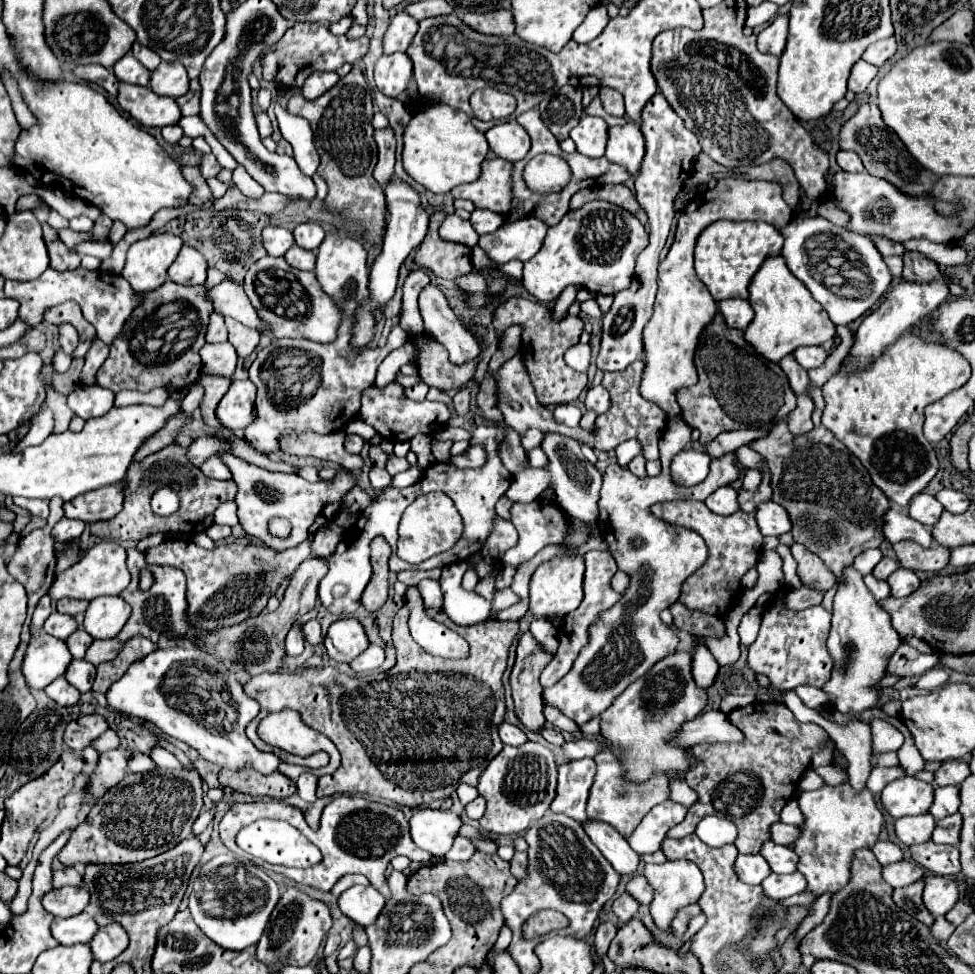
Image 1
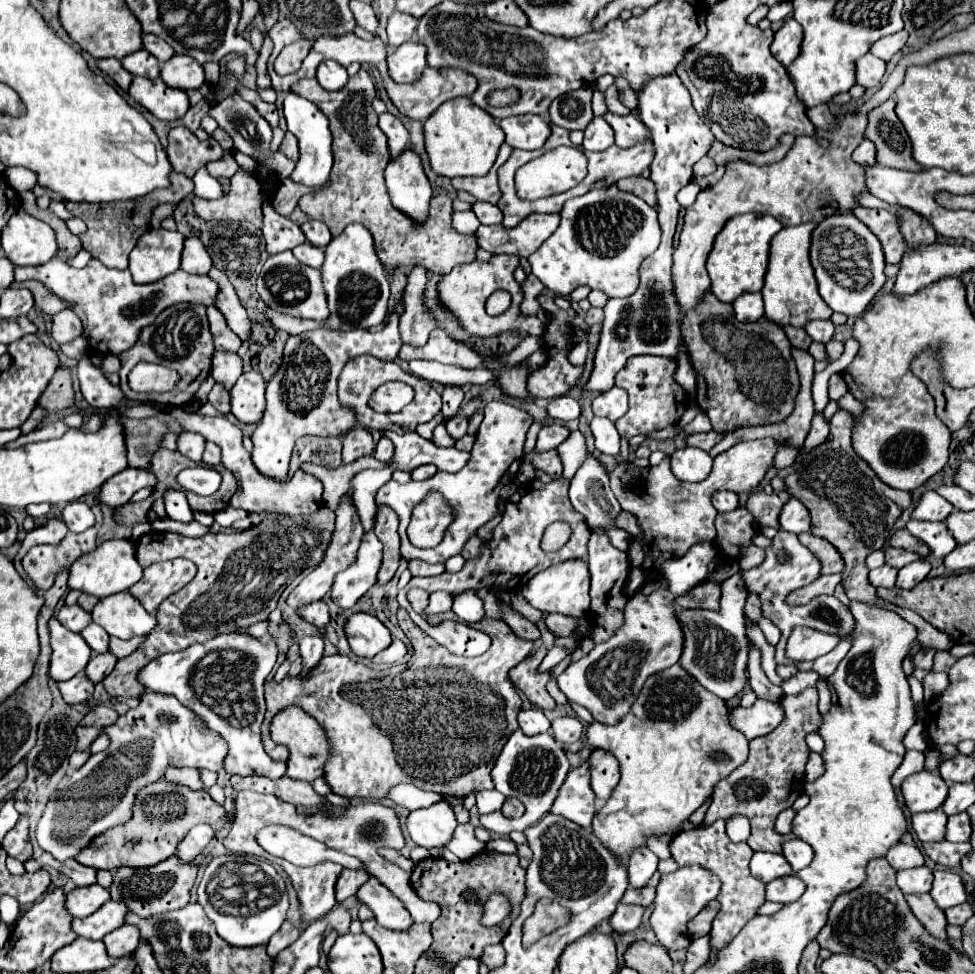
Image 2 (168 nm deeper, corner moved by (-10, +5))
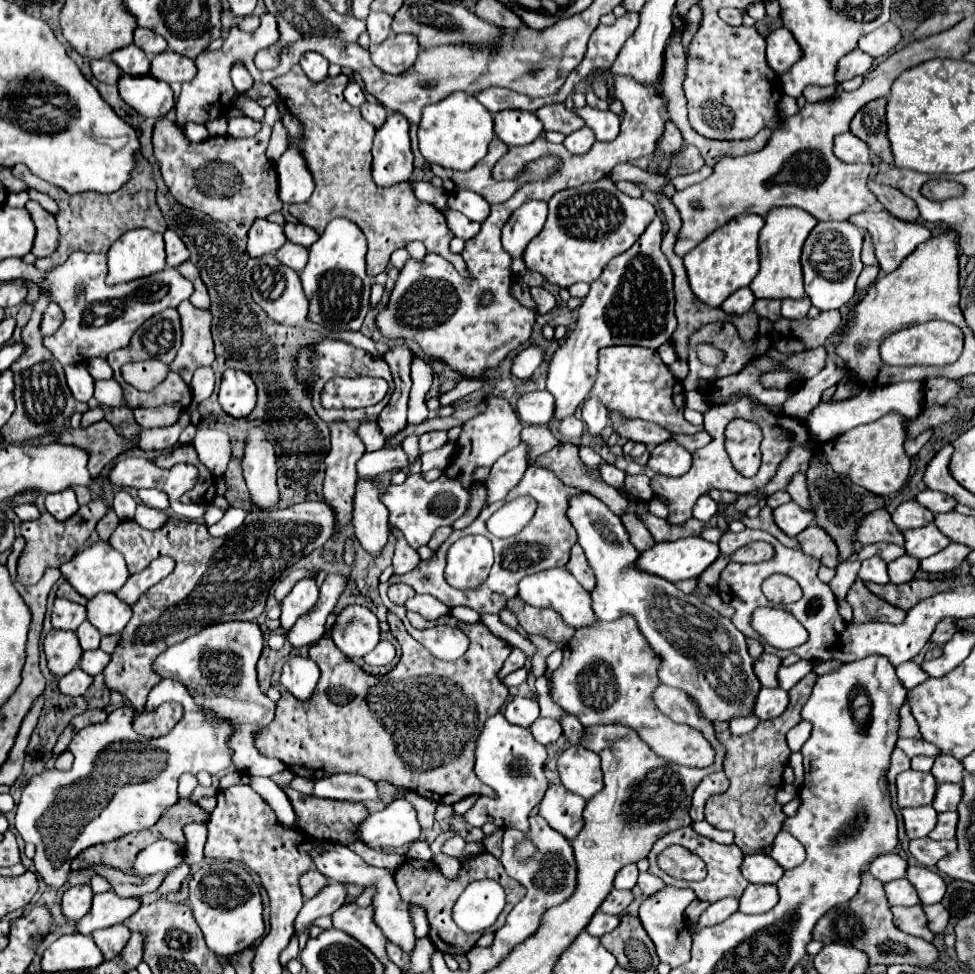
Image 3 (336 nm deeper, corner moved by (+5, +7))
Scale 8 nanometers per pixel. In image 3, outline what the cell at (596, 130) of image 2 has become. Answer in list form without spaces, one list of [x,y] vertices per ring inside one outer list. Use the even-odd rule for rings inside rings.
[[[582,127],[574,133],[570,133],[566,139],[564,139],[564,147],[570,151],[570,153],[586,153],[590,151],[590,147],[594,145],[596,137],[594,137],[594,131],[590,127]]]

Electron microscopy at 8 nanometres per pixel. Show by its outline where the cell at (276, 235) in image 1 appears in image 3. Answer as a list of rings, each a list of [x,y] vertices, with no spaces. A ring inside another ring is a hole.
[[[256,219],[248,231],[248,253],[250,257],[260,257],[266,253],[276,253],[286,243],[286,235],[280,225],[268,219]]]

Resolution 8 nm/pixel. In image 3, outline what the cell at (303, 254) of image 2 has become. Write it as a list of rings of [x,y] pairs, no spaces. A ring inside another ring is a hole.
[[[286,241],[278,251],[276,251],[276,257],[292,267],[294,271],[302,271],[306,267],[306,261],[308,261],[308,249],[302,247],[302,245],[296,245],[296,243],[290,243]]]

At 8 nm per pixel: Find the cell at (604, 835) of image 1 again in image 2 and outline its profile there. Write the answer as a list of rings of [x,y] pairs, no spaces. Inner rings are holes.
[[[639,847],[631,853],[629,857],[629,865],[627,865],[627,871],[629,871],[629,885],[639,889],[639,887],[645,887],[647,881],[653,877],[653,873],[657,871],[657,863],[659,859],[655,857],[655,853],[651,853],[647,847]]]

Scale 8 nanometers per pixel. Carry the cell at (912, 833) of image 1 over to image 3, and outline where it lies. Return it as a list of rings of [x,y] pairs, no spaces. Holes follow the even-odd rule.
[[[930,805],[914,807],[914,809],[902,809],[900,813],[904,817],[906,835],[910,839],[926,837],[934,829],[934,825],[936,825],[936,811]]]

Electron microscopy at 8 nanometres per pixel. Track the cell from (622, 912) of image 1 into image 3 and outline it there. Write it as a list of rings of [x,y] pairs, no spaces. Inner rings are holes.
[[[596,911],[594,917],[590,919],[586,931],[588,931],[590,935],[594,935],[594,937],[602,937],[602,935],[614,931],[614,929],[618,927],[618,923],[620,923],[620,917],[608,915],[608,913],[602,913],[602,911]]]

